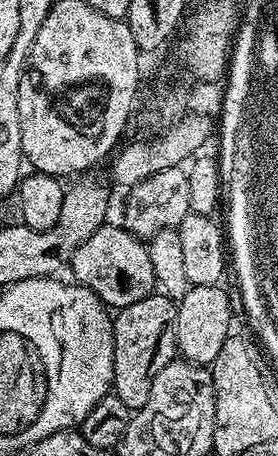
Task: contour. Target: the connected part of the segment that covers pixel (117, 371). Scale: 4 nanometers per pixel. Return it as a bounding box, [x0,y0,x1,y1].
[113,294,178,410]

